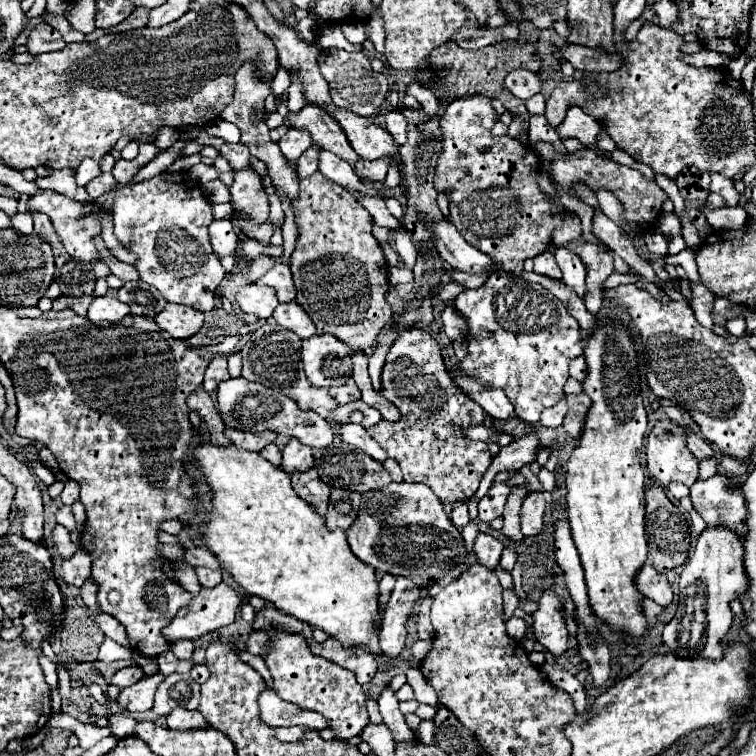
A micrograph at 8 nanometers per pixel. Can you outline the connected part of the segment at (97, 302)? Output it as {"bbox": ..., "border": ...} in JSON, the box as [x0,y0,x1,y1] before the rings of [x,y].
{"bbox":[87,295,129,323],"border":[[[105,295],[93,299],[87,317],[93,323],[99,323],[99,321],[121,321],[125,315],[129,315],[129,305],[121,303],[115,295]]]}

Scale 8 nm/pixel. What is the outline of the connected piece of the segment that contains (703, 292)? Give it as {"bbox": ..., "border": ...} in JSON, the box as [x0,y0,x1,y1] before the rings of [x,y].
{"bbox":[690,282,715,329],"border":[[[690,282],[692,291],[692,300],[690,306],[701,325],[708,329],[712,329],[714,322],[710,312],[715,296],[703,284]]]}

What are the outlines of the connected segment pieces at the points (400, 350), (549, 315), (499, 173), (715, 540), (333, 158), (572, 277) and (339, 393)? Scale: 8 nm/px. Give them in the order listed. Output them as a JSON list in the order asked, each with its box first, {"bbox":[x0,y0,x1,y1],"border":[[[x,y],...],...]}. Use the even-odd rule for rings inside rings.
[{"bbox":[367,329,491,505],"border":[[[405,329],[405,333],[399,333],[397,341],[393,343],[383,375],[381,375],[381,393],[385,399],[393,401],[393,405],[401,411],[401,419],[395,423],[381,421],[375,427],[369,427],[367,433],[383,447],[387,449],[389,457],[395,459],[403,471],[403,477],[407,483],[425,483],[433,489],[433,493],[439,497],[443,505],[455,503],[455,501],[469,501],[475,491],[479,489],[479,483],[489,469],[491,453],[485,443],[471,441],[465,431],[475,425],[483,425],[483,409],[473,403],[461,389],[453,383],[451,375],[445,371],[445,363],[441,357],[441,349],[437,341],[423,329]]]},{"bbox":[455,273,583,423],"border":[[[493,273],[485,285],[477,289],[465,289],[455,297],[457,311],[467,321],[467,357],[459,363],[465,373],[477,377],[493,387],[505,391],[509,401],[515,407],[515,413],[529,423],[537,423],[541,411],[553,407],[563,397],[563,385],[569,379],[571,359],[583,353],[583,339],[577,325],[577,319],[569,315],[565,305],[551,295],[545,287],[529,283],[519,275],[501,275]]]},{"bbox":[435,95,563,273],"border":[[[481,95],[455,99],[443,119],[445,149],[435,169],[435,189],[449,191],[451,221],[475,249],[493,259],[495,269],[521,273],[523,261],[543,253],[551,243],[553,229],[561,227],[563,215],[551,215],[551,205],[539,185],[539,159],[533,147],[509,135],[493,137],[489,131],[497,123],[491,101]]]},{"bbox":[663,527,745,661],"border":[[[707,527],[699,539],[693,557],[679,577],[679,605],[671,623],[665,625],[663,643],[675,657],[699,657],[717,661],[723,657],[723,637],[731,629],[731,599],[745,589],[745,567],[741,567],[743,539],[729,527]]]},{"bbox":[319,151,379,195],"border":[[[321,151],[319,153],[319,171],[339,183],[341,187],[345,189],[357,189],[357,191],[363,191],[363,193],[369,193],[369,195],[379,195],[371,183],[359,179],[353,171],[353,167],[347,163],[347,161],[341,161],[335,153],[329,153],[329,151]]]},{"bbox":[555,247,587,299],"border":[[[557,247],[555,259],[557,259],[559,267],[561,267],[565,285],[583,299],[587,295],[587,287],[585,287],[587,271],[585,271],[585,265],[581,263],[581,259],[575,253],[571,253],[569,249],[565,249],[565,247]]]},{"bbox":[329,383,361,403],"border":[[[347,383],[343,387],[331,387],[329,393],[339,403],[351,403],[351,401],[359,401],[361,399],[361,393],[359,393],[355,383]]]}]

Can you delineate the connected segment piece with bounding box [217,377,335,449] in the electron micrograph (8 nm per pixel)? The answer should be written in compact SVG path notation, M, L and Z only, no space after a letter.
M243 377L239 379L229 379L219 383L217 387L217 405L219 405L219 415L223 423L231 429L239 431L249 431L249 433L261 433L261 431L275 431L285 437L295 437L303 445L309 445L313 449L329 447L333 443L333 431L327 425L327 421L317 415L299 409L295 401L285 397L281 391L269 389L261 383L251 383Z

